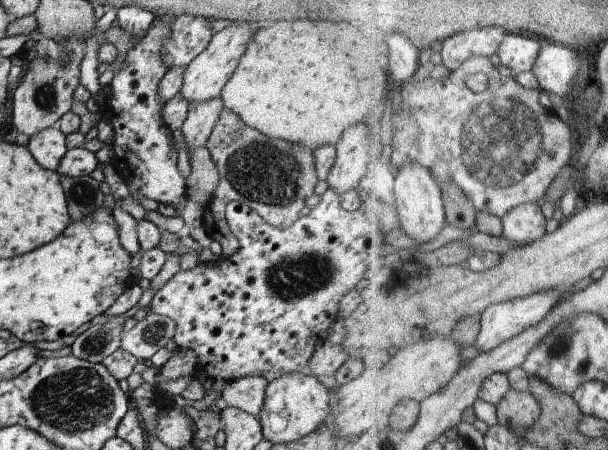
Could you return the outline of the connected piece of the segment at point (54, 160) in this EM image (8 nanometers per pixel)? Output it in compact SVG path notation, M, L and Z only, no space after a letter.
M57 124L31 138L27 148L39 166L53 172L57 171L59 163L68 151L66 136Z

